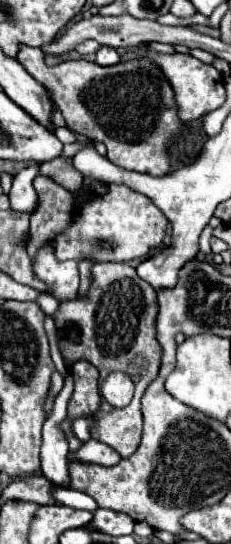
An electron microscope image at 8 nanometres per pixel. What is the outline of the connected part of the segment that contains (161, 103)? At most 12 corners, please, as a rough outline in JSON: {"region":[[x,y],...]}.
{"region":[[153,60],[47,68],[51,90],[67,128],[127,170],[165,176],[189,130]]}

